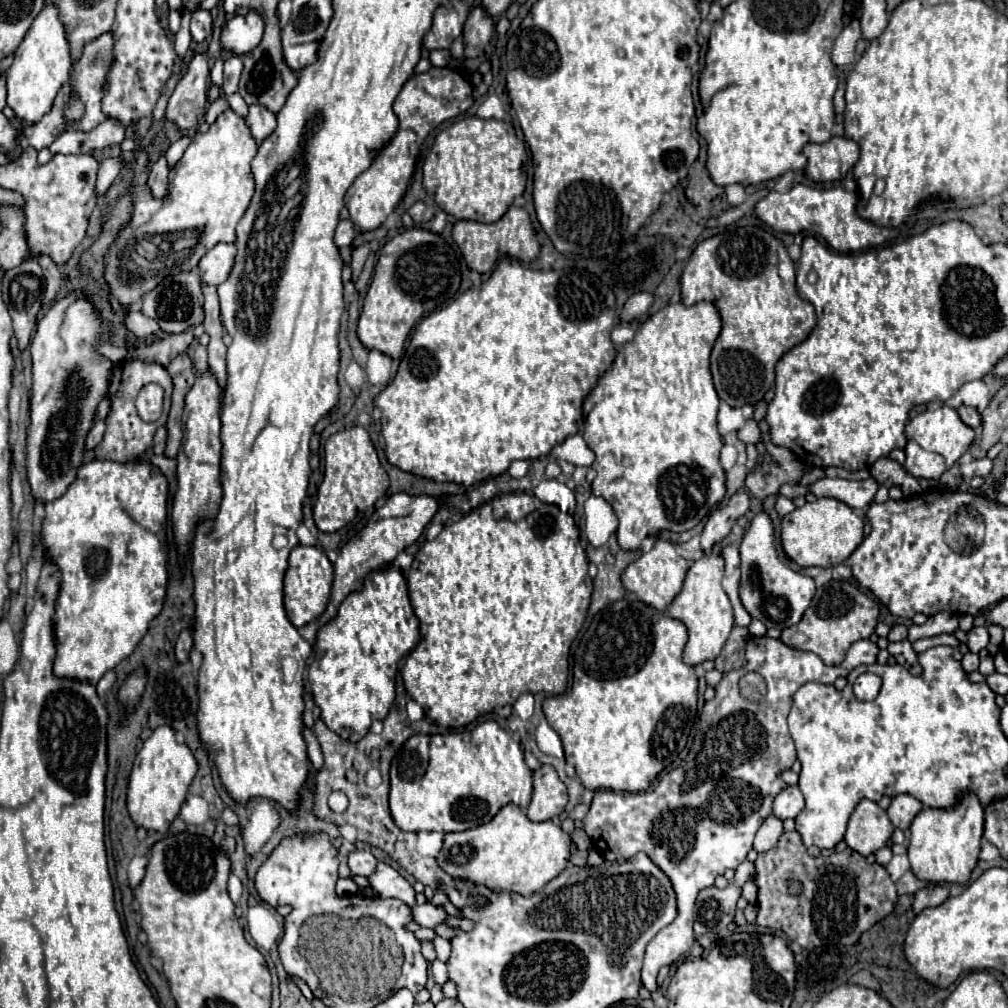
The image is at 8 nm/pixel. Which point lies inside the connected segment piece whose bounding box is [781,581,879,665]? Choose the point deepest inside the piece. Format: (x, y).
(840, 614)

